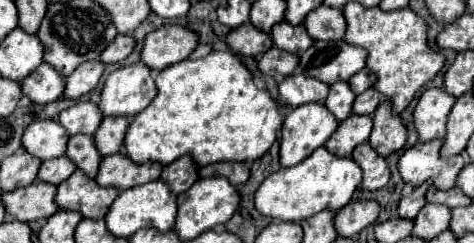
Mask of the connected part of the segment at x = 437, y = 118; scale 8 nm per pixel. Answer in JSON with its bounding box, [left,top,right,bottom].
[413,88,455,142]

